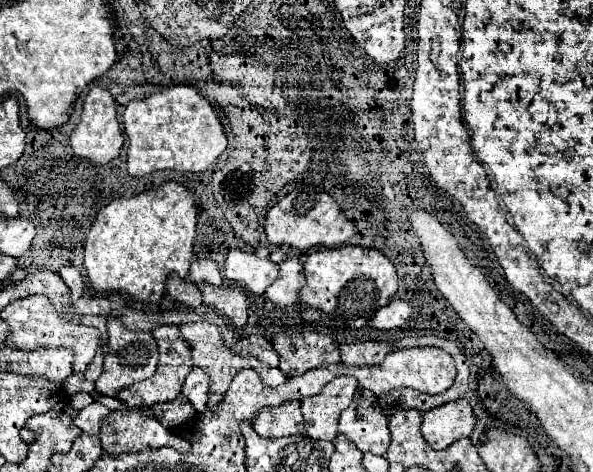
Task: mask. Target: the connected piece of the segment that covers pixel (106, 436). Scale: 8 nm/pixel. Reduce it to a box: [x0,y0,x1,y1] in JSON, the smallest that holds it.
[101,412,191,456]

